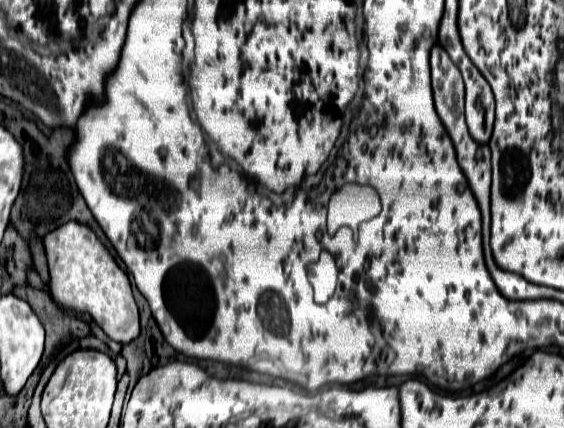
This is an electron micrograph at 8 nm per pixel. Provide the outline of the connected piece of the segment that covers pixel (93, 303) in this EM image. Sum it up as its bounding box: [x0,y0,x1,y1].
[43,221,139,345]

